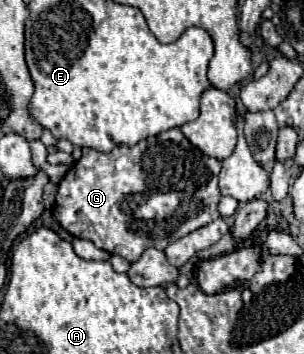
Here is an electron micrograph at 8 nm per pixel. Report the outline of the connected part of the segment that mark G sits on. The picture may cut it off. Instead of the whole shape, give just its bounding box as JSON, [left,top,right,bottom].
[52,129,220,263]

